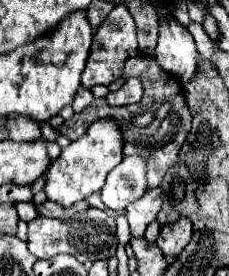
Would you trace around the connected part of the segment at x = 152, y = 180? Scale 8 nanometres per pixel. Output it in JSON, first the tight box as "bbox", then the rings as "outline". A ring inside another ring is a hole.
{"bbox":[96,54,192,186],"outline":[[[138,54],[126,60],[126,68],[122,74],[122,82],[130,76],[138,76],[144,84],[144,96],[138,104],[126,106],[126,108],[108,108],[108,106],[96,106],[96,118],[102,116],[114,116],[120,120],[122,136],[126,140],[124,144],[124,154],[140,154],[148,162],[148,186],[160,186],[166,172],[178,162],[178,152],[190,132],[192,124],[192,114],[188,110],[184,90],[180,88],[180,82],[164,72],[158,64],[156,58],[148,54]],[[140,122],[148,122],[140,126]]]}

